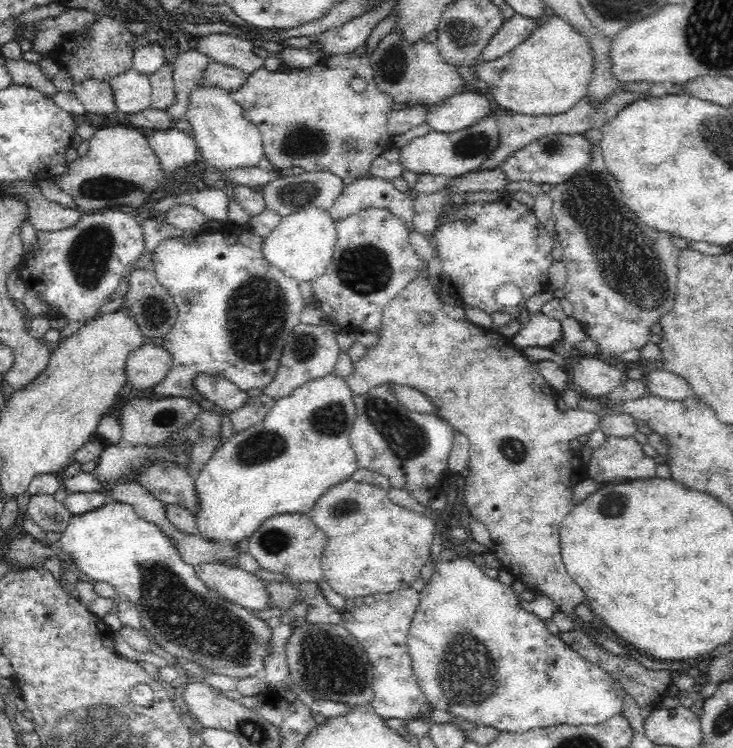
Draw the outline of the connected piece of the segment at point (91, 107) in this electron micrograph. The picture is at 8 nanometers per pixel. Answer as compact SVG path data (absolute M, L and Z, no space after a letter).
M88 76L72 90L91 115L112 114L115 111L113 92L110 83L105 80Z

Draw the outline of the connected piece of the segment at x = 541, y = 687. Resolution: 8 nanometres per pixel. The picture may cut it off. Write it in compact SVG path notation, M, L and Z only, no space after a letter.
M472 556L440 561L430 582L419 592L419 605L407 633L407 650L427 702L449 712L466 727L483 724L504 732L557 724L595 725L620 714L624 700L608 673L548 632L541 618L518 605L513 588L488 577L480 563Z

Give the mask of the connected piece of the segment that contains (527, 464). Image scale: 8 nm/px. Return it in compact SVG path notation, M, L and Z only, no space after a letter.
M366 176L354 179L345 184L343 193L337 198L337 201L334 202L328 213L330 217L332 217L332 220L336 222L355 212L368 208L386 208L386 210L392 212L395 217L402 219L402 223L406 224L406 229L408 229L409 232L410 245L412 245L412 248L416 251L416 255L418 255L418 259L420 259L421 268L418 270L418 276L413 280L410 280L410 283L406 288L402 288L402 291L386 304L384 311L382 312L380 328L378 328L378 343L370 348L366 347L364 356L356 363L354 376L350 376L350 378L346 380L349 390L353 395L364 395L372 388L392 383L394 385L405 385L416 388L416 390L422 392L430 401L432 401L432 403L434 403L435 408L438 411L438 414L436 414L438 420L445 421L455 432L463 434L469 440L471 446L469 452L469 466L468 472L464 476L462 482L462 500L465 500L466 508L470 510L470 514L488 528L492 542L494 543L492 552L496 555L496 558L502 564L503 568L508 570L515 578L520 579L533 592L549 596L557 604L558 610L571 616L571 618L578 621L578 624L581 624L581 620L574 614L574 606L584 600L584 594L582 594L580 587L570 578L570 575L566 573L566 569L564 568L564 563L562 562L560 554L559 530L566 515L575 507L575 504L572 502L574 487L588 478L586 466L582 464L581 455L575 450L574 442L580 434L589 435L591 432L599 430L599 417L593 413L577 411L574 414L566 414L560 411L558 405L556 405L556 400L560 397L558 393L546 383L546 380L544 380L544 377L542 377L542 374L540 373L538 364L530 362L528 357L523 354L522 349L518 349L516 346L512 345L511 338L492 330L477 327L465 319L456 320L444 311L442 301L440 301L438 296L436 296L436 293L434 293L435 291L432 289L432 285L428 278L428 265L434 258L431 246L432 241L430 240L430 237L419 234L419 232L415 230L415 225L413 224L414 207L412 207L412 199L410 199L410 196L408 196L407 193L396 190L391 181L379 177Z

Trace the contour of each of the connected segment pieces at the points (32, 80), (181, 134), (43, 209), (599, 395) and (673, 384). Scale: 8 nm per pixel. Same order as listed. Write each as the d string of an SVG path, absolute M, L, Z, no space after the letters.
M5 59L7 70L13 76L13 84L29 86L38 89L44 96L51 98L56 92L56 87L51 78L47 78L37 62L26 59L10 60Z
M154 129L154 132L144 130L144 134L150 148L160 159L164 172L174 172L182 166L194 165L199 158L199 148L192 134L178 129Z
M18 181L8 185L5 192L26 196L29 219L35 230L54 232L74 226L81 216L80 211L46 199L36 184L36 181Z
M582 356L574 366L573 386L580 388L594 400L602 400L621 386L625 375L614 365L608 365L603 359Z
M654 369L644 374L642 380L648 395L664 398L666 400L684 400L692 395L690 385L682 377L674 375L672 372Z

